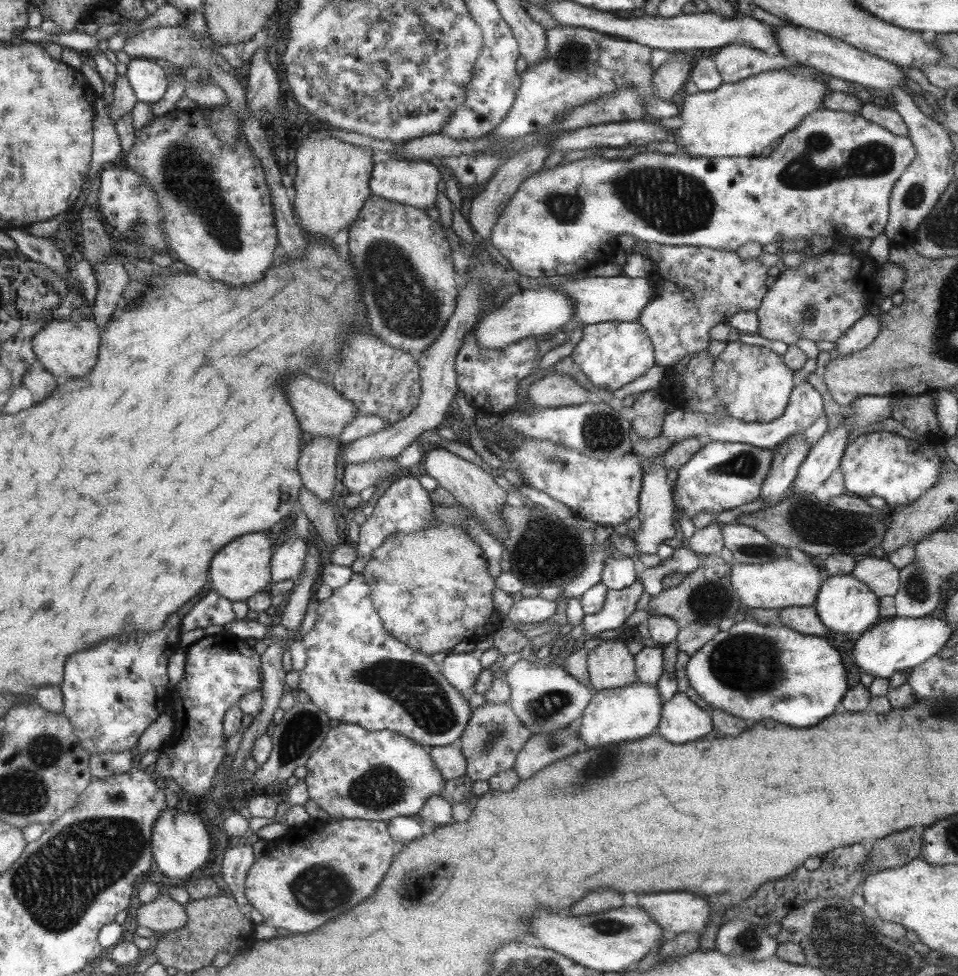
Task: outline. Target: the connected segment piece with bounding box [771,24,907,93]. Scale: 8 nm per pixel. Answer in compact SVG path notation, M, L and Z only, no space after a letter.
M791 24L772 26L771 33L774 34L775 42L778 43L781 56L795 57L796 62L800 65L811 67L823 75L885 93L897 86L907 90L904 85L906 75L895 63L866 54L865 51L851 47L850 43L831 38L830 35L821 34L819 31Z

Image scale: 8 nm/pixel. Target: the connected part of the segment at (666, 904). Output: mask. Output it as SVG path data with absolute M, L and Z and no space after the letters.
M681 891L639 896L637 907L642 908L659 927L675 934L703 932L711 910L706 898Z

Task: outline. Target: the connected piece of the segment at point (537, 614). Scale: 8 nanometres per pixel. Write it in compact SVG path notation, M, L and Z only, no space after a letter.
M538 595L522 597L511 604L508 619L513 624L531 624L546 621L555 612L555 601L540 598Z

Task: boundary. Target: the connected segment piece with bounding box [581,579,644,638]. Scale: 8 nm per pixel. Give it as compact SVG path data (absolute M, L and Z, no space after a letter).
M635 579L627 588L608 590L601 610L582 618L583 638L595 637L603 630L615 630L623 626L625 620L637 608L637 601L643 593L639 579Z

